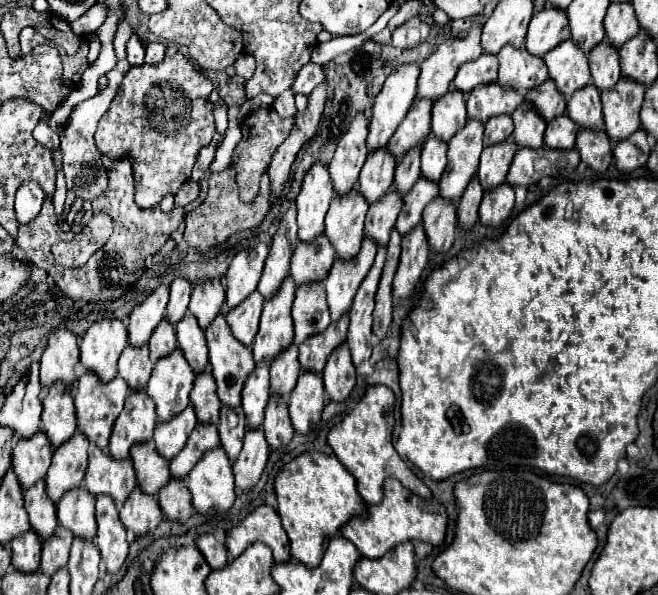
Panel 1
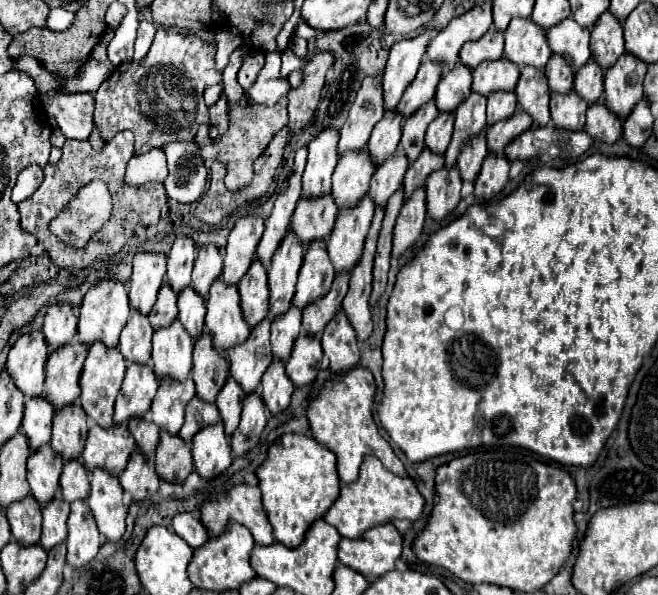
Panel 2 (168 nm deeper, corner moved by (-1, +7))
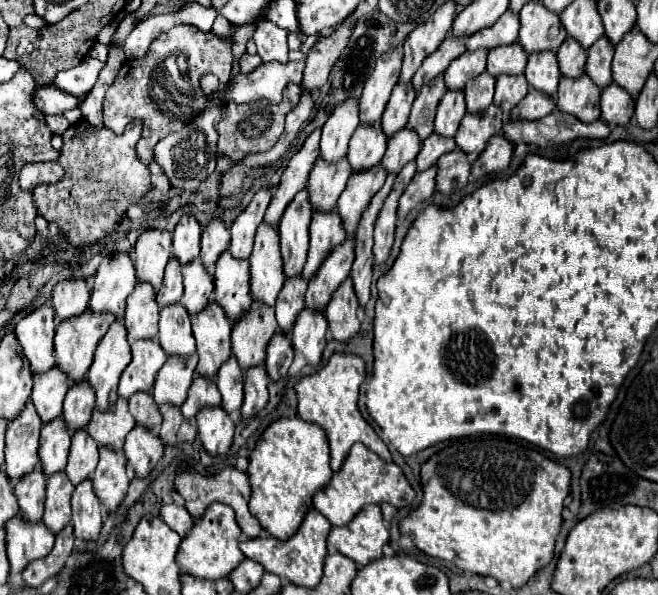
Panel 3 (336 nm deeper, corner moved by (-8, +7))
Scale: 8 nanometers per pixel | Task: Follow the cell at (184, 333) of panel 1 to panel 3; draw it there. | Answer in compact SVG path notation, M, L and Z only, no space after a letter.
M191 260L191 264L183 266L183 284L185 294L181 304L189 310L189 314L197 314L213 300L213 276L199 264L199 260Z

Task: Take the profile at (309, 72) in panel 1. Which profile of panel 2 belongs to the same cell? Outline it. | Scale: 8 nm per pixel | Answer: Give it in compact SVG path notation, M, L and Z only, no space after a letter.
M284 50L282 52L282 76L288 78L294 70L302 70L306 64L306 58L296 56L292 50Z

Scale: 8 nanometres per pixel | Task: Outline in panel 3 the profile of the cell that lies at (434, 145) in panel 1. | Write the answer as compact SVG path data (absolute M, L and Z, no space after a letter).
M445 92L443 100L439 102L439 108L437 108L437 116L435 116L435 132L441 134L441 136L447 136L447 138L453 138L457 128L459 128L459 122L465 114L465 92Z

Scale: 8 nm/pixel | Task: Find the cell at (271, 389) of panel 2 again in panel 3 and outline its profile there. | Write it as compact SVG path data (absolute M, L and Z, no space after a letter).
M277 332L271 338L271 344L267 346L267 358L265 368L271 380L279 380L287 376L287 370L293 362L293 348L289 336L283 336L283 332Z

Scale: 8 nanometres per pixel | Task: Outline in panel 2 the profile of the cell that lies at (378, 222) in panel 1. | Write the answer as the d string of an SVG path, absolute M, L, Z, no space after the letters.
M396 152L396 156L390 156L384 164L380 164L372 176L370 182L370 192L368 196L372 196L372 202L380 208L384 208L384 204L388 204L390 196L402 188L402 180L404 174L408 170L410 162L404 154Z

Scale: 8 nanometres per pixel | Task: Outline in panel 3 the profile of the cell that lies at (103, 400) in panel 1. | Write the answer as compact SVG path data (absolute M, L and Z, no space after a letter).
M113 322L99 342L95 360L87 372L87 380L95 390L99 410L107 410L115 404L119 376L129 362L131 350L127 342L127 330L123 328L123 322Z

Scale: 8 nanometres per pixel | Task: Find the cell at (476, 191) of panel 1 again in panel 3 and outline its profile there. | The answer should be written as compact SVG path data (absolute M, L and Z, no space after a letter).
M493 104L483 112L465 114L459 124L459 132L455 134L457 148L467 154L483 152L489 138L501 132L501 122L503 122L503 116L499 108L495 108Z

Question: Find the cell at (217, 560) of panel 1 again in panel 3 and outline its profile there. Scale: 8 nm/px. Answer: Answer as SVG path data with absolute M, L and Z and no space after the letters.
M165 504L165 506L161 506L159 516L161 516L179 536L185 536L185 534L189 532L189 528L193 526L191 514L189 514L183 506L177 506L177 504Z

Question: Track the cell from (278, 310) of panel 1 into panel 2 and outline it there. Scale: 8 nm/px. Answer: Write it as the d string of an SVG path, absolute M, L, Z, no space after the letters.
M288 232L282 240L280 248L276 250L268 270L268 288L270 288L270 300L268 300L268 320L274 320L288 312L294 286L298 278L298 270L302 266L304 248L294 232Z

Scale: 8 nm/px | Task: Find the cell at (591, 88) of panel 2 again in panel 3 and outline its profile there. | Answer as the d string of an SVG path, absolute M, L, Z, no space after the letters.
M601 36L589 50L587 50L587 66L585 72L587 76L591 76L591 80L595 80L595 84L599 88L605 88L613 82L611 76L611 60L613 60L613 44Z

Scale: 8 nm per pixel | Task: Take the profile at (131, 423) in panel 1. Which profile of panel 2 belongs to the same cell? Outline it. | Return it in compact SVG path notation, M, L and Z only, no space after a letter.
M128 364L126 378L122 382L120 394L116 398L114 424L126 424L130 418L144 418L152 406L152 400L158 390L156 374L150 366Z

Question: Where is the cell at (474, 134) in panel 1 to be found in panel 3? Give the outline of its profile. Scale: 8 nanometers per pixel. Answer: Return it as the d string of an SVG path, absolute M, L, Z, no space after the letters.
M481 72L471 84L465 88L465 100L467 100L467 112L481 112L493 102L493 88L495 78L489 72Z

